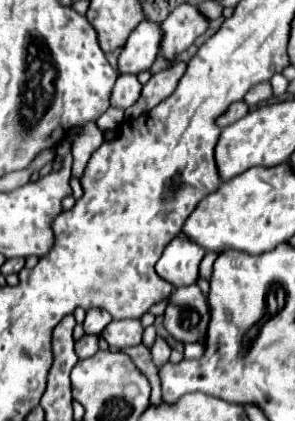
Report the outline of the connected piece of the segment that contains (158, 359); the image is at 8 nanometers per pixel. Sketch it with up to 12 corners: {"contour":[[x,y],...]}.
{"contour":[[156,338],[152,346],[152,362],[162,368],[170,358],[164,338]]}

